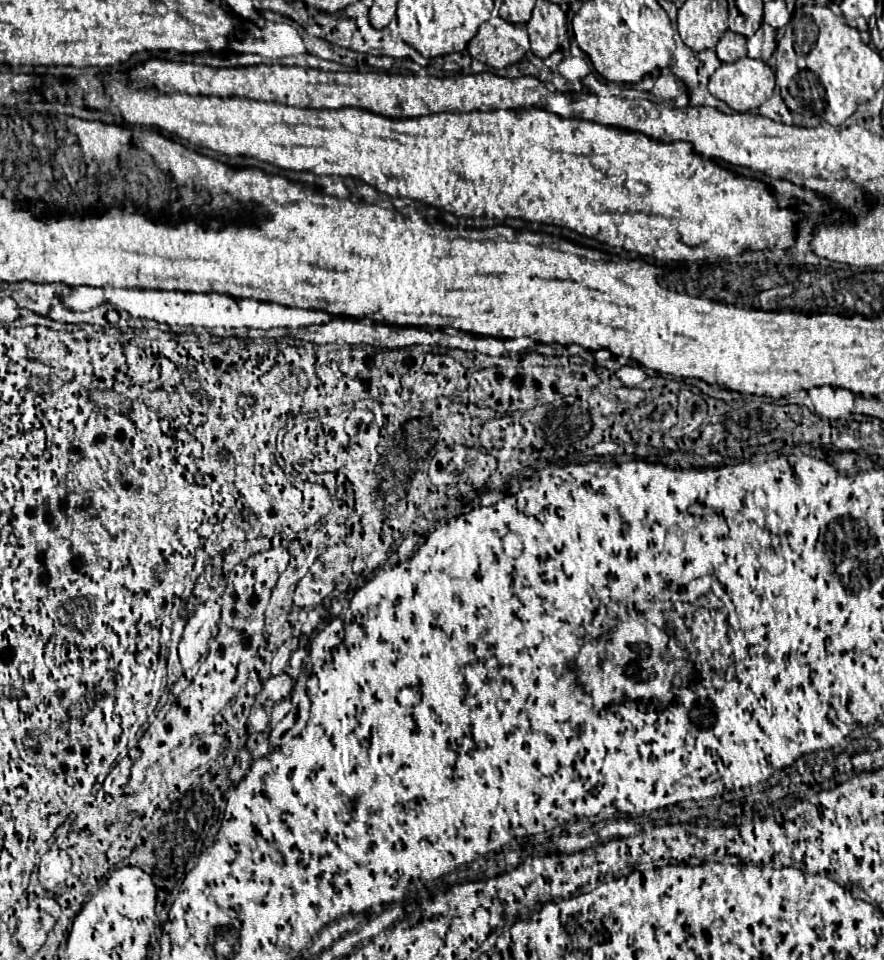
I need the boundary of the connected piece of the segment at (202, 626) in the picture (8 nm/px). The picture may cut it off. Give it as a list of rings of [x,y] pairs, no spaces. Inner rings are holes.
[[[200,608],[184,626],[182,640],[178,644],[180,662],[196,662],[198,658],[208,654],[208,638],[212,636],[210,630],[210,608]]]

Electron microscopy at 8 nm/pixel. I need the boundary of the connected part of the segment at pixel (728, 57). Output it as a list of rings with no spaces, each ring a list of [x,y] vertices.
[[[726,30],[718,44],[716,44],[716,56],[720,62],[734,62],[746,54],[746,38],[740,34],[734,34]]]

